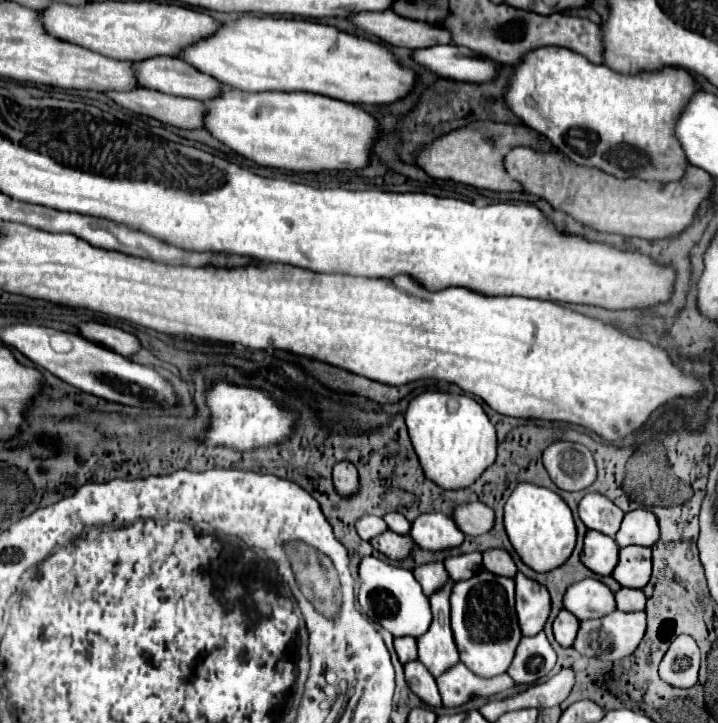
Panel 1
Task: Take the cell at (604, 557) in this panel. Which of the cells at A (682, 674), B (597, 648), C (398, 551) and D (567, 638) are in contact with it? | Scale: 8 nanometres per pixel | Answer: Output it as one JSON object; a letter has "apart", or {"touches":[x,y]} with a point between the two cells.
{"A":"apart","B":"apart","C":"apart","D":"apart"}

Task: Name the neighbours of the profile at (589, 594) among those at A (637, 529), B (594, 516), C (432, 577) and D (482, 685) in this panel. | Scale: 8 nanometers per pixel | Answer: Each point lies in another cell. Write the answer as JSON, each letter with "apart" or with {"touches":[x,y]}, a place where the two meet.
{"A":"apart","B":"apart","C":"apart","D":"apart"}

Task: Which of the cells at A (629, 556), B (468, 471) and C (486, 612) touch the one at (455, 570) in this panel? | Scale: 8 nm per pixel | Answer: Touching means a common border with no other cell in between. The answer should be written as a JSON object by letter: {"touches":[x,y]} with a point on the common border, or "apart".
{"A":"apart","B":"apart","C":{"touches":[470,576]}}

